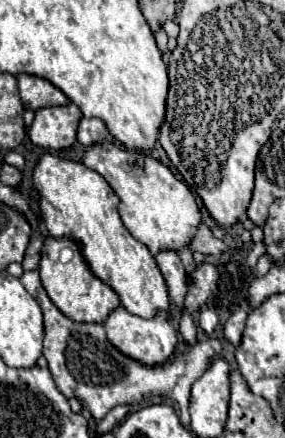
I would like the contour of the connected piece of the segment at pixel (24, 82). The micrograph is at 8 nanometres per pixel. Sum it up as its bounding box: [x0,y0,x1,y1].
[17,75,67,111]

